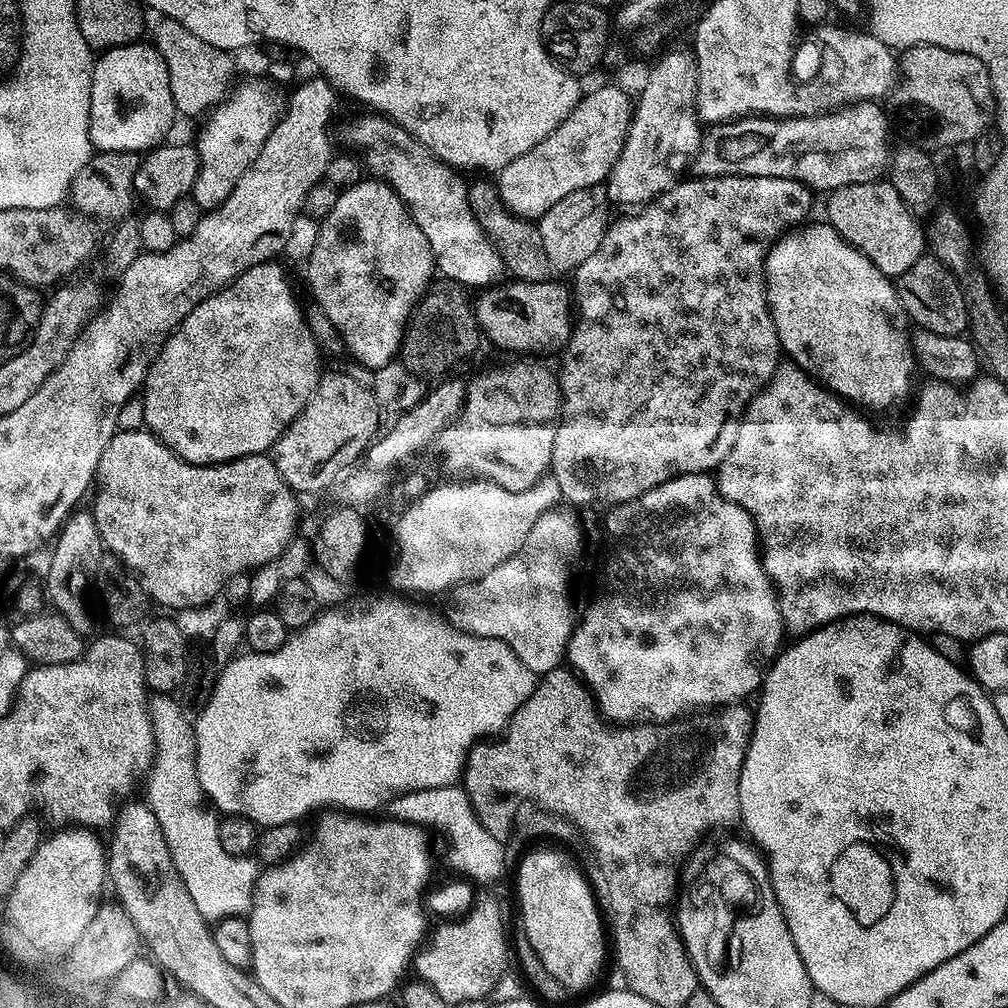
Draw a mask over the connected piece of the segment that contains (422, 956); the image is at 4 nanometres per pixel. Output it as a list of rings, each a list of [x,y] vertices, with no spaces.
[[[490,890],[479,891],[475,895],[474,903],[470,911],[459,919],[442,925],[429,937],[426,947],[423,947],[414,958],[414,970],[416,968],[421,981],[428,983],[443,1001],[449,1006],[464,1004],[474,1000],[480,1000],[484,996],[491,995],[497,982],[507,971],[508,944],[504,930],[504,918],[499,900],[490,893]]]

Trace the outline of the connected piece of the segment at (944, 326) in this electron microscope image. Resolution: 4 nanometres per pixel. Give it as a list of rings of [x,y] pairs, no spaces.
[[[925,254],[906,270],[906,274],[895,277],[898,302],[907,319],[916,328],[925,328],[934,334],[959,336],[969,331],[966,304],[962,298],[962,290],[955,280],[954,274],[946,265],[935,259],[931,254]]]

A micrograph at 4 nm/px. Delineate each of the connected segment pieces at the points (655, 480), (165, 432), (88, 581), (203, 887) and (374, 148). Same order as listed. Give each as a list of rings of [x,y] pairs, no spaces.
[[[701,176],[691,179],[681,179],[669,192],[663,192],[655,200],[645,203],[641,212],[624,216],[621,220],[613,219],[604,232],[598,250],[594,250],[594,254],[590,254],[590,258],[586,258],[586,262],[582,262],[582,266],[575,270],[576,281],[570,284],[574,293],[574,323],[568,334],[568,343],[562,349],[564,357],[560,360],[560,372],[558,368],[560,406],[558,423],[555,425],[557,428],[551,433],[550,465],[550,474],[558,482],[560,500],[569,505],[625,504],[637,500],[642,494],[662,486],[668,480],[690,474],[708,474],[719,469],[730,450],[734,450],[734,435],[720,436],[724,427],[743,417],[744,409],[752,397],[764,387],[782,363],[780,339],[764,293],[764,257],[766,249],[789,226],[803,225],[809,219],[813,193],[805,184],[790,178]]]
[[[269,262],[254,266],[242,273],[237,280],[233,280],[221,292],[216,292],[198,306],[194,306],[194,310],[190,310],[190,314],[186,314],[183,322],[173,330],[168,341],[162,346],[162,350],[156,355],[154,363],[148,367],[148,377],[145,378],[142,389],[142,399],[146,410],[144,423],[147,431],[151,432],[153,436],[157,436],[170,451],[178,454],[180,459],[187,464],[215,466],[228,464],[243,456],[258,456],[267,453],[275,444],[276,439],[288,429],[290,422],[294,422],[294,418],[298,418],[302,406],[306,406],[310,394],[314,394],[314,390],[318,386],[322,375],[322,367],[320,368],[322,351],[309,328],[306,312],[300,309],[300,304],[296,301],[291,286],[288,285],[287,274],[278,265],[279,263]]]
[[[73,511],[64,521],[54,543],[51,545],[52,557],[48,560],[48,573],[42,576],[42,583],[46,589],[47,599],[55,611],[74,630],[81,634],[88,634],[92,628],[92,612],[88,609],[88,591],[94,588],[94,570],[99,569],[104,561],[106,549],[104,540],[98,534],[96,519],[91,511]]]
[[[156,694],[148,701],[148,717],[152,723],[155,752],[152,755],[151,767],[146,773],[146,781],[148,780],[146,802],[154,810],[154,818],[158,818],[158,826],[162,826],[162,838],[166,838],[170,858],[186,886],[186,894],[194,898],[198,914],[202,914],[209,922],[226,920],[231,916],[247,917],[252,910],[252,893],[256,890],[258,864],[255,859],[248,856],[226,854],[226,850],[222,850],[222,841],[218,838],[220,820],[211,807],[204,808],[206,797],[198,782],[196,729],[193,721],[191,719],[188,721],[183,706],[176,699],[177,697],[172,694]]]
[[[379,114],[367,115],[356,116],[341,126],[340,140],[348,147],[345,149],[356,154],[364,152],[363,167],[399,194],[422,234],[426,234],[435,267],[443,279],[455,280],[475,290],[491,285],[502,272],[500,256],[470,206],[469,185],[464,184],[460,177],[463,175],[449,164],[443,164],[425,144],[393,120]]]

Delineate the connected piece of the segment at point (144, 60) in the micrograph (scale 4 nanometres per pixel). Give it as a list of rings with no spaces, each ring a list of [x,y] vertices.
[[[148,42],[109,48],[92,65],[88,133],[93,149],[101,152],[147,153],[169,139],[168,131],[178,120],[170,94],[170,74],[162,54]]]

